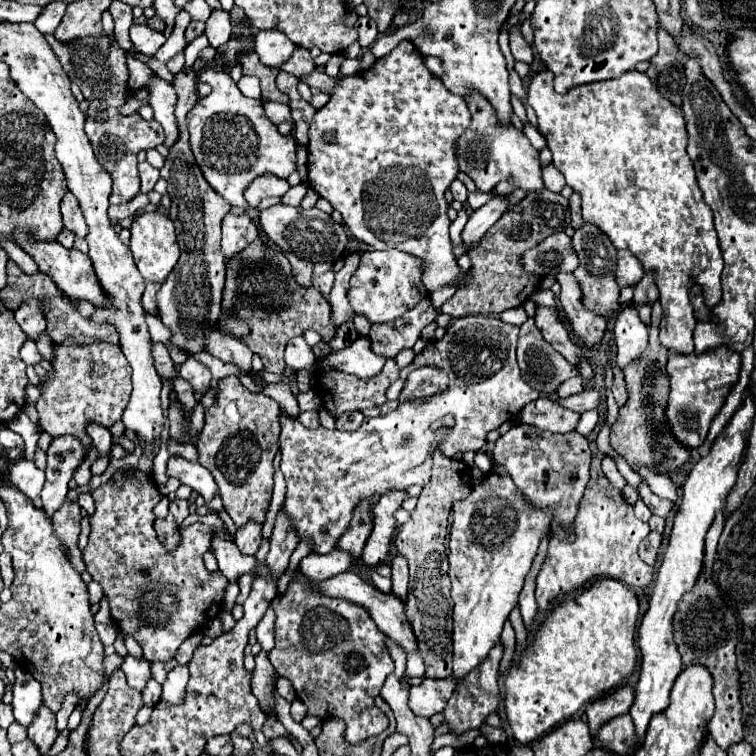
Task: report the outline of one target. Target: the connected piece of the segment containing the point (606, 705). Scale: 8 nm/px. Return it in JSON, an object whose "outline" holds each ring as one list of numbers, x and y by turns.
{"outline":[[623,686,619,690,615,690,613,694,595,700,595,704,591,702,587,706,587,718,589,718,589,728,591,734,597,734,597,730,603,726,603,722,609,722,621,714,627,714,631,704,633,704,635,692,631,686]]}

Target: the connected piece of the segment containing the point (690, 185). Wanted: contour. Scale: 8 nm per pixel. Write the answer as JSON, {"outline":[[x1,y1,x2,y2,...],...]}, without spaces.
{"outline":[[541,70,529,82,527,102,537,114,537,130,547,138,549,150,553,152,553,166,565,176,567,184,581,194,583,220,599,226,615,248,631,250,643,262,645,270,657,272,657,288,663,306,661,344,681,354,693,352,693,328,697,320,687,292,693,282,701,284,705,302,713,308,721,300,723,256,711,208,703,200,693,162,685,150,687,130,681,110,671,102,661,100,659,90,649,76,637,70,629,70,621,78,611,78,609,82,575,86,565,94,557,94,553,90,553,74]]}

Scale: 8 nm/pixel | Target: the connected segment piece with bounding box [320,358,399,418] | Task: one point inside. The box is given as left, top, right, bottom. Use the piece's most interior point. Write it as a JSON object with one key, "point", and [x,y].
{"point":[345,392]}

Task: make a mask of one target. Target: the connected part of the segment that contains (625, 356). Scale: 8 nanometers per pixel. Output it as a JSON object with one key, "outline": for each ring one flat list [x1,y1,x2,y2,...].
{"outline":[[627,304,615,318,615,342,617,342,617,354,615,364,619,370,629,366,633,358,639,358,641,352,647,346,647,326,637,316,637,310,633,304]]}

